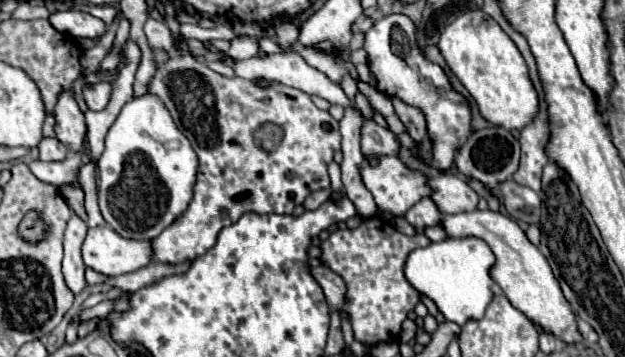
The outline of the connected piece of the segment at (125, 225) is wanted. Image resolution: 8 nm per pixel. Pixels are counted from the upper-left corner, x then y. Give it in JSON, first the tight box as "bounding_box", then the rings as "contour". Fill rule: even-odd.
{"bounding_box":[98,93,198,241],"contour":[[[152,93],[128,101],[118,119],[106,135],[106,149],[98,161],[98,203],[104,221],[122,237],[136,241],[152,241],[158,237],[178,215],[182,215],[192,201],[192,187],[198,173],[198,157],[188,139],[174,125],[164,103]]]}

